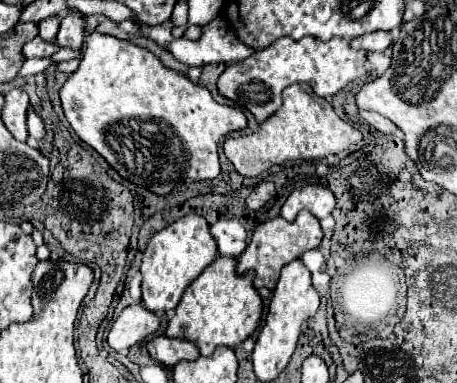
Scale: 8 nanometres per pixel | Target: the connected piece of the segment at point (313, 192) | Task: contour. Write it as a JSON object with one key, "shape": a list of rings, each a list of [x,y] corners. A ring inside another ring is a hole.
{"shape":[[[307,185],[303,189],[295,189],[283,203],[281,217],[287,221],[293,221],[297,213],[303,209],[311,211],[317,219],[323,219],[331,215],[331,211],[335,209],[335,197],[329,189],[321,185]]]}

